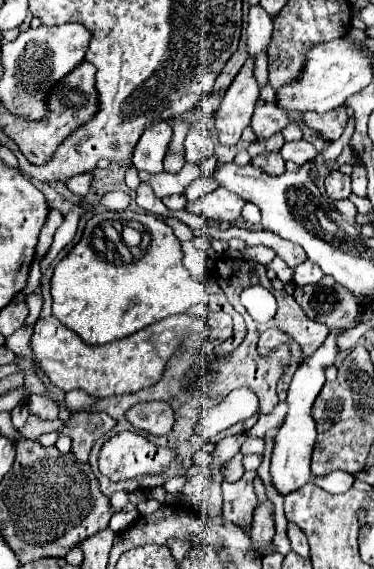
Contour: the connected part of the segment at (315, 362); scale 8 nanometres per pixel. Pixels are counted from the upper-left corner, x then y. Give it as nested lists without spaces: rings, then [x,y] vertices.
[[[335,328],[329,332],[327,340],[321,344],[321,348],[317,348],[311,358],[307,362],[303,362],[293,380],[291,380],[291,386],[289,386],[289,392],[287,392],[287,418],[283,422],[283,426],[279,428],[277,436],[275,436],[275,448],[273,448],[273,456],[271,456],[271,478],[273,478],[273,484],[275,488],[281,492],[281,494],[289,494],[305,484],[313,483],[330,493],[344,493],[352,488],[355,477],[352,474],[337,470],[328,475],[322,477],[316,477],[311,474],[311,452],[313,452],[313,446],[315,446],[315,438],[317,438],[317,424],[311,416],[311,410],[313,410],[313,402],[315,398],[319,396],[323,384],[325,384],[325,368],[327,366],[333,366],[335,364],[335,358],[337,358],[337,336],[345,332],[345,328]]]

